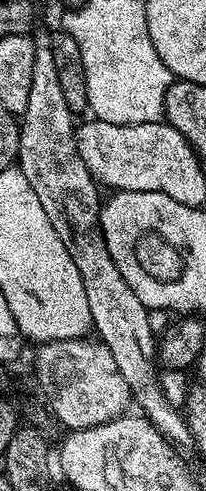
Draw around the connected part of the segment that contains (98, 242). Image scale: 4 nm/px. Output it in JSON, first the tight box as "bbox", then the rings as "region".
{"bbox":[16,32,190,447],"region":[[[35,32],[33,38],[36,60],[32,63],[28,107],[24,107],[20,114],[16,168],[24,173],[29,186],[36,191],[56,234],[60,235],[61,242],[76,263],[88,297],[93,332],[97,340],[112,351],[112,359],[116,359],[116,367],[130,388],[133,404],[142,408],[139,409],[141,416],[147,417],[167,441],[178,447],[189,446],[190,429],[186,426],[185,416],[164,397],[160,369],[156,364],[156,334],[150,326],[150,310],[136,299],[136,291],[124,283],[124,275],[120,275],[116,263],[112,263],[112,255],[108,255],[100,220],[100,186],[78,154],[76,117],[64,100],[64,91],[60,91],[56,59],[52,59],[50,50],[50,33]]]}

